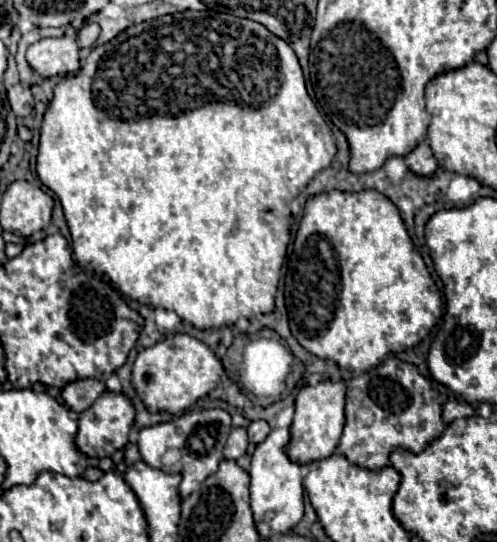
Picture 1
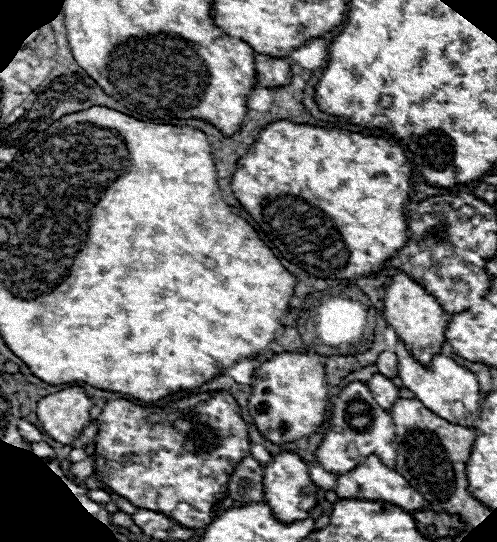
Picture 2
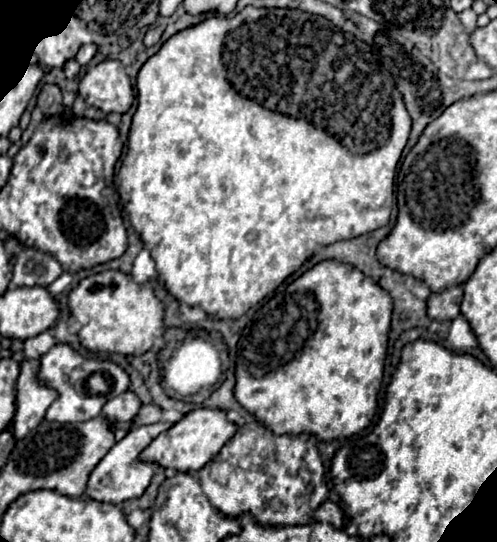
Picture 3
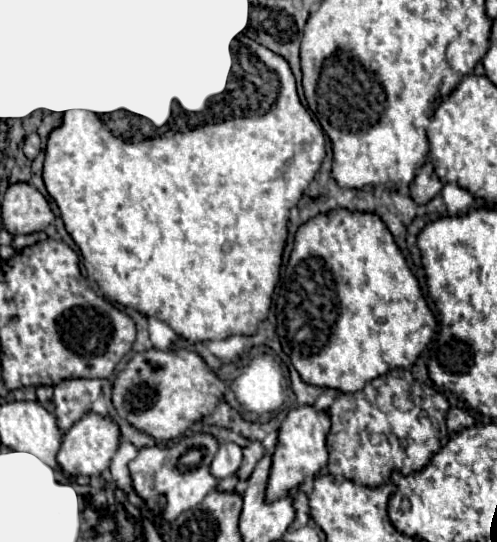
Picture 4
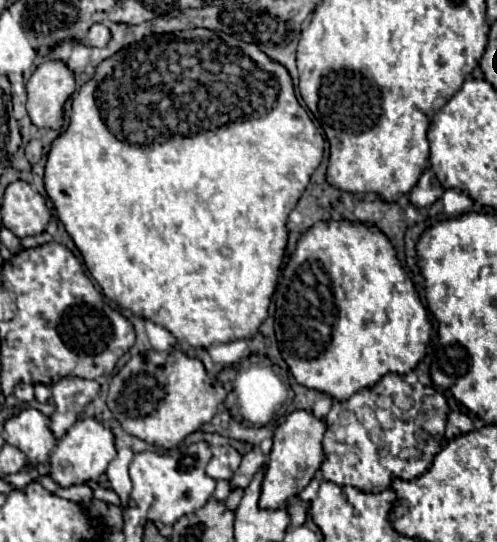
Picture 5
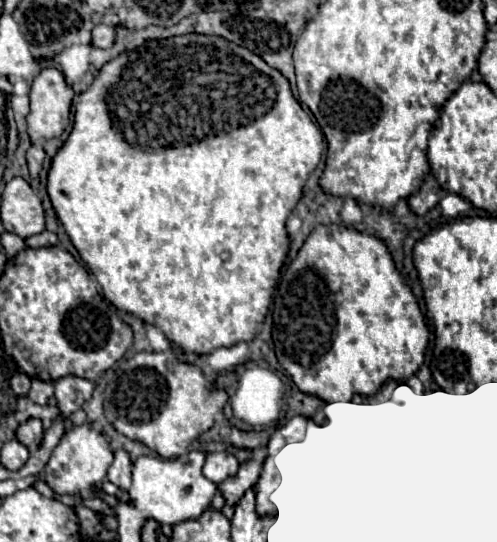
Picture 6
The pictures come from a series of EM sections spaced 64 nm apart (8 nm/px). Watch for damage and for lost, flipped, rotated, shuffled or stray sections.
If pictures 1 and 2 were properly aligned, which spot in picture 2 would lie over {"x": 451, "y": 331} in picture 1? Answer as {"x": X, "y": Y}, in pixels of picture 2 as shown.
{"x": 418, "y": 145}

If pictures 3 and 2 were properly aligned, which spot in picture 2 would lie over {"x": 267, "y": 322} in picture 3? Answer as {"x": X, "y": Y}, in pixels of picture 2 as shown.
{"x": 300, "y": 252}

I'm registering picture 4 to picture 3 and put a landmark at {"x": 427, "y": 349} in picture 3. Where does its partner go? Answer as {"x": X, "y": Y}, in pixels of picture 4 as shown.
{"x": 438, "y": 225}

